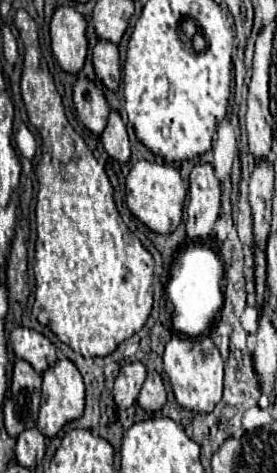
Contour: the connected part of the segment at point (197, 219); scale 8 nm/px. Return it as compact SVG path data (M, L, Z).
M209 162L193 166L189 174L189 206L187 236L203 240L213 232L213 224L221 210L221 182Z

